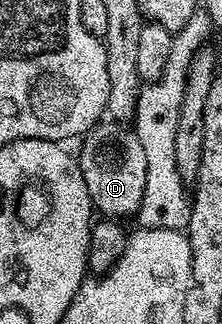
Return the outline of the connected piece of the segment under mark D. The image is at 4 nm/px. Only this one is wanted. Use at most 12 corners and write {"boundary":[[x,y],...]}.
{"boundary":[[106,120],[76,154],[95,211],[137,215],[148,163],[133,129]]}

